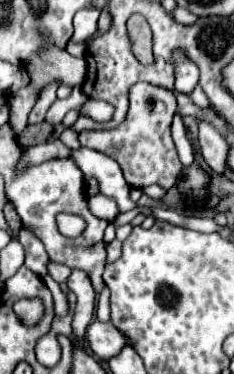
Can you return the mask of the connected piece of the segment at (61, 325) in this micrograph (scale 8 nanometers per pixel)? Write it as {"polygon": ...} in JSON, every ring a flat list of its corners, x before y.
{"polygon":[[70,312,66,317,63,317,63,320,55,318,55,322,53,322,53,332,55,332,55,334,65,334,67,338,70,338,73,343,84,350,84,342,77,342,73,335,73,330,71,330,72,317,73,313]]}

